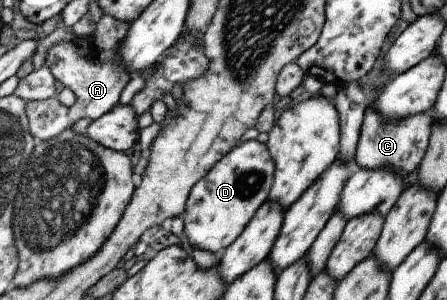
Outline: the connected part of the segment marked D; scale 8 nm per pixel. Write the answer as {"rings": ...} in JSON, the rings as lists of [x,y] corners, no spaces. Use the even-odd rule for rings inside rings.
{"rings":[[[257,140],[239,142],[227,151],[212,167],[202,176],[189,191],[185,201],[183,232],[190,245],[205,249],[217,256],[240,235],[244,226],[250,221],[258,206],[267,199],[268,190],[273,182],[273,159],[268,153],[265,144]]]}

